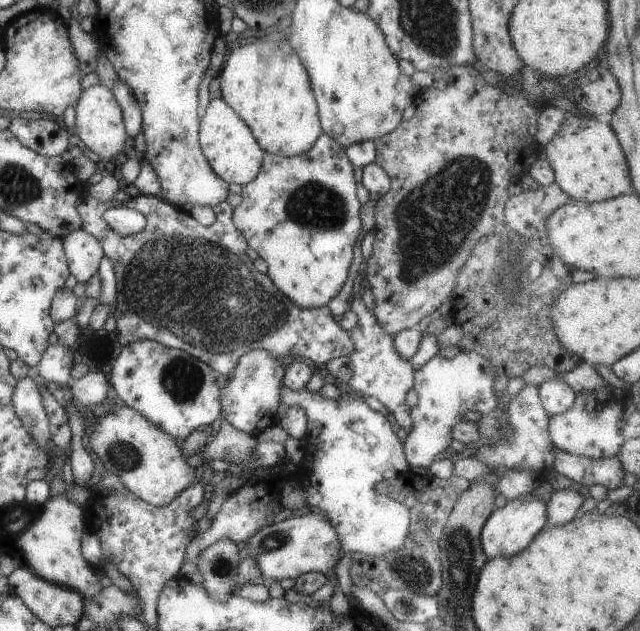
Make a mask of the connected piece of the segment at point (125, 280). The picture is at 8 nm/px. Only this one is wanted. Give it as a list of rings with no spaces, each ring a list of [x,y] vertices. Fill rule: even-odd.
[[[130,193],[129,198],[117,201],[112,198],[101,203],[84,194],[76,205],[81,218],[81,229],[101,244],[103,253],[113,262],[115,274],[114,333],[122,347],[134,341],[148,339],[171,349],[178,349],[210,365],[218,374],[228,376],[240,355],[248,351],[265,350],[277,359],[306,358],[323,366],[334,357],[349,356],[353,340],[349,331],[340,328],[326,305],[302,310],[274,286],[267,273],[256,272],[252,260],[246,255],[244,235],[231,221],[232,209],[226,201],[213,208],[215,220],[209,226],[200,225],[188,211],[184,211],[152,195]],[[122,207],[145,218],[142,230],[124,236],[116,234],[102,218],[107,208]]]

